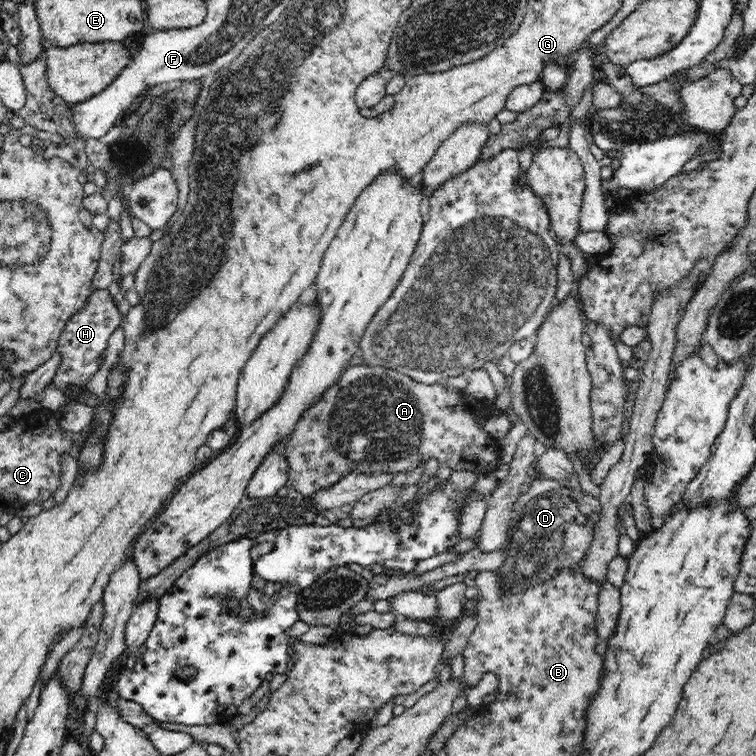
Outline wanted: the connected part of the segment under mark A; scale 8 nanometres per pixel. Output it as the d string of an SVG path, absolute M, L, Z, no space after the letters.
M369 365L352 366L342 374L340 382L336 382L336 386L332 386L332 389L324 394L324 398L322 398L320 402L316 402L316 406L310 407L307 412L304 413L304 418L298 422L294 434L282 444L284 460L288 461L288 480L286 480L286 485L296 489L303 497L310 497L314 496L314 494L318 494L320 490L332 488L331 486L334 483L342 480L346 475L350 474L350 472L363 472L364 474L370 474L370 472L395 472L395 474L398 475L399 472L412 470L422 458L423 460L439 458L440 462L447 462L454 470L469 470L471 473L480 472L480 474L491 474L499 464L498 440L490 437L484 430L481 430L481 426L479 426L486 421L485 418L482 418L480 411L486 408L488 404L488 401L475 399L462 390L445 387L442 382L426 385L415 382L410 376L393 369L388 369L387 367Z

